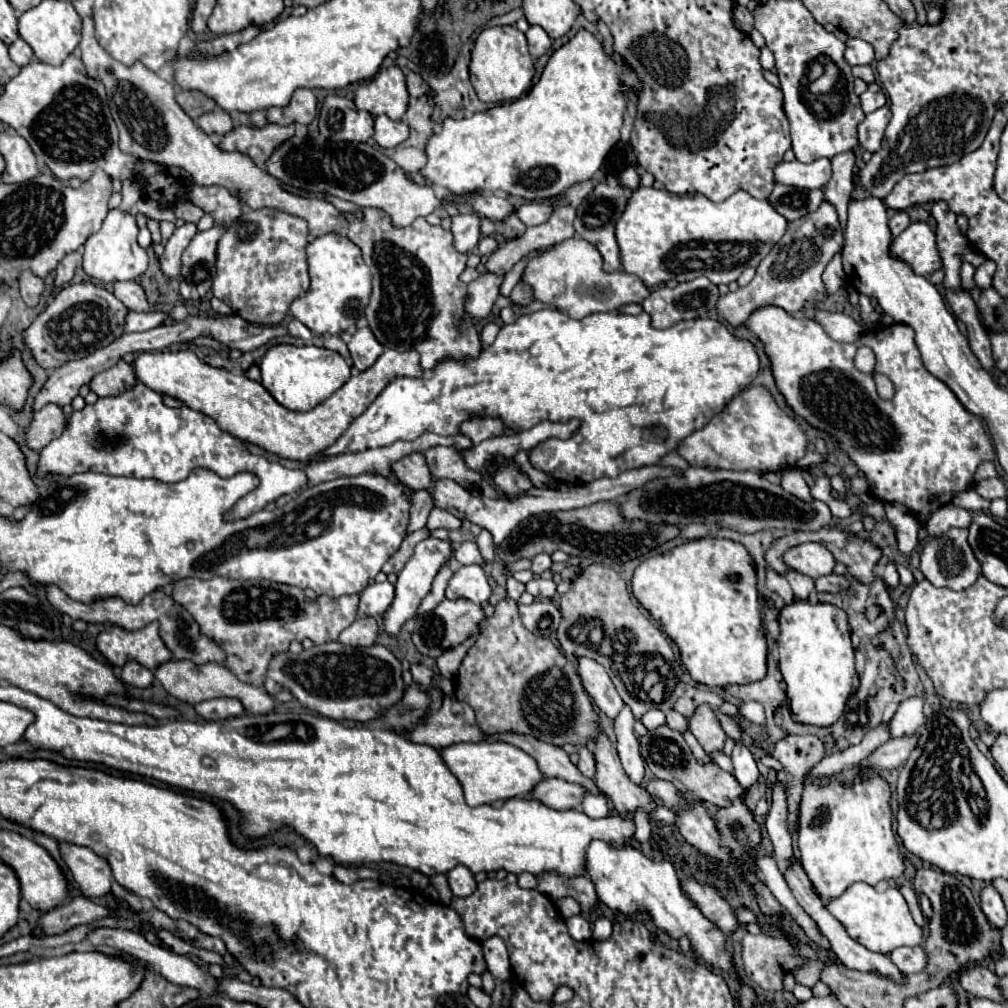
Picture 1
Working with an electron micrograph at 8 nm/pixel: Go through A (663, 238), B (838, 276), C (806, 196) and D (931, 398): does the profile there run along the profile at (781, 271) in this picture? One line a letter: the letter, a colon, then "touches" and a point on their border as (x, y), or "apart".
A: touches (773, 244)
B: touches (824, 271)
C: touches (807, 212)
D: touches (776, 306)

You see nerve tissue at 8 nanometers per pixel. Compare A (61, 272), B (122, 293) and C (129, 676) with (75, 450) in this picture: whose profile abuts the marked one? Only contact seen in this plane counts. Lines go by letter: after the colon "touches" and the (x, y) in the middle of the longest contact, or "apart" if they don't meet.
A: apart
B: apart
C: apart

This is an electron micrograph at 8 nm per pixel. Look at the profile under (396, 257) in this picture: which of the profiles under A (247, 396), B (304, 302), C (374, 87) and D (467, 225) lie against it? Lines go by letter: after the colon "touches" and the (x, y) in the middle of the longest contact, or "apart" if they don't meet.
A: touches (408, 351)
B: touches (366, 266)
C: apart
D: touches (454, 243)

